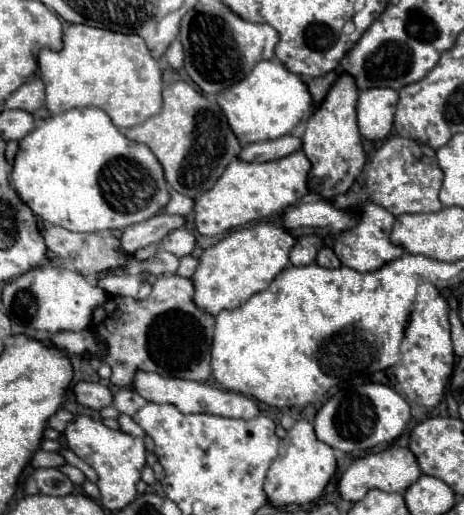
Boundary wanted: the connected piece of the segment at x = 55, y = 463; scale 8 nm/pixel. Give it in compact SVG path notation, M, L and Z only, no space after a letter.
M37 451L31 461L33 467L61 467L65 465L65 459L61 453L47 453L47 451Z

